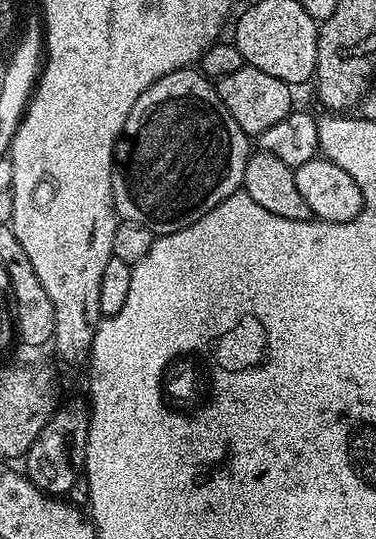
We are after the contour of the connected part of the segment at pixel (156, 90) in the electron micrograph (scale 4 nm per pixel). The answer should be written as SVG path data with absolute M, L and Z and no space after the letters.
M194 67L172 71L168 75L156 79L156 83L152 83L152 87L148 87L148 91L144 91L144 95L140 95L140 99L136 99L122 128L122 136L119 137L118 144L114 147L114 174L112 175L114 211L121 220L140 223L140 227L148 227L148 231L152 231L155 235L180 231L184 227L196 223L204 215L208 215L208 211L212 211L217 205L224 203L224 199L228 199L242 189L244 167L251 152L251 138L242 130L240 123L236 123L236 119L232 119L232 115L228 115L228 107L224 107L224 103L220 103L220 95L212 84L211 78Z

